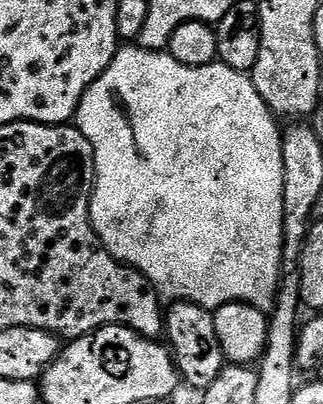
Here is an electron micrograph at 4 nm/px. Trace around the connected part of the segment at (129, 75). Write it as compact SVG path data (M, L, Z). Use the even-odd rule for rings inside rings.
M123 46L116 52L113 62L85 90L75 111L74 123L95 151L95 179L91 194L91 225L99 235L99 241L110 256L136 268L160 297L168 301L187 300L208 310L226 304L248 304L270 313L279 294L279 281L283 275L283 195L285 194L285 170L283 169L283 140L275 113L265 106L257 86L250 75L229 66L206 64L205 66L181 66L170 52L150 52L138 46Z

